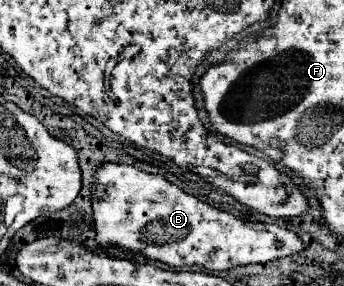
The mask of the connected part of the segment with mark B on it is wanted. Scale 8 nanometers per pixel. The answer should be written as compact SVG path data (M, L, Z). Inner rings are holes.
M103 164L97 172L97 184L109 184L105 198L93 198L93 224L99 246L117 244L167 266L201 266L205 270L265 264L307 248L303 240L287 228L277 224L267 228L261 222L245 222L185 194L163 176L147 174L135 166Z

